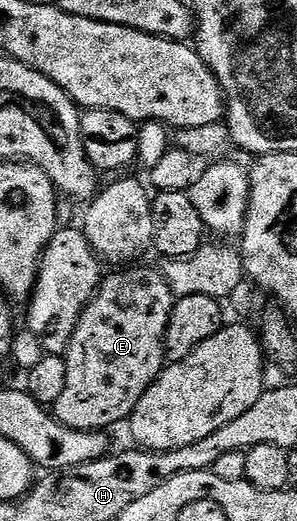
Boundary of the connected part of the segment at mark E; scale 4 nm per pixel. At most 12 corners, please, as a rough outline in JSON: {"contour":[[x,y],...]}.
{"contour":[[115,270],[82,310],[54,418],[106,431],[167,366],[176,296]]}

